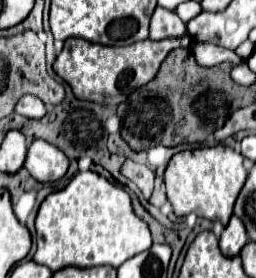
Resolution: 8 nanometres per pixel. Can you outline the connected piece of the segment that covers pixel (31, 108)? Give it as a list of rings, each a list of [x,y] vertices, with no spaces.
[[[26,94],[18,100],[16,114],[26,116],[26,118],[42,118],[46,114],[46,108],[44,108],[44,102],[40,98],[36,98],[32,94]]]

